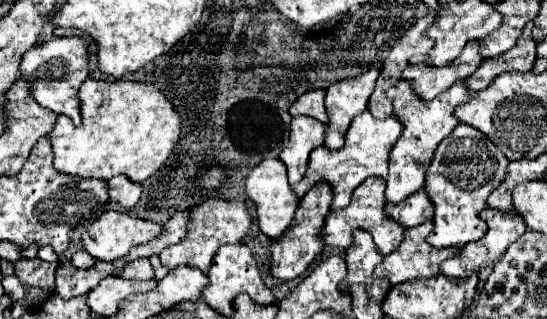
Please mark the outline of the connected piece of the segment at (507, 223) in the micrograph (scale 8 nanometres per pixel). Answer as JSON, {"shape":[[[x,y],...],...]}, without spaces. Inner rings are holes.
{"shape":[[[484,209],[480,213],[480,219],[486,221],[488,233],[482,239],[464,245],[456,257],[446,259],[440,265],[442,275],[464,277],[466,271],[476,271],[484,263],[498,261],[504,251],[526,231],[524,221],[514,211]]]}

